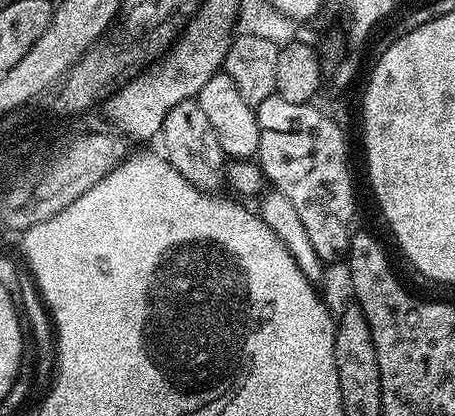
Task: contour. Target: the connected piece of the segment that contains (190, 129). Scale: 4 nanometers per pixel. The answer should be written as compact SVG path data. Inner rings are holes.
M196 98L179 102L176 106L171 106L171 110L167 110L159 133L160 140L165 147L165 161L199 191L213 194L218 191L220 184L226 183L227 157L219 146L219 138L215 138L215 130L211 130L207 113L203 111L203 106L199 106Z

